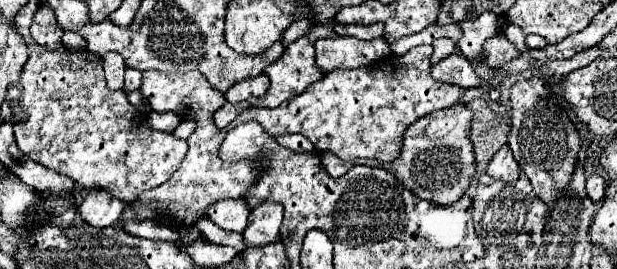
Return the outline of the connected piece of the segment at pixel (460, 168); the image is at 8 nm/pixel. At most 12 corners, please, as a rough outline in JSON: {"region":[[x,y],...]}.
{"region":[[471,110],[433,112],[379,168],[455,204],[475,176]]}

